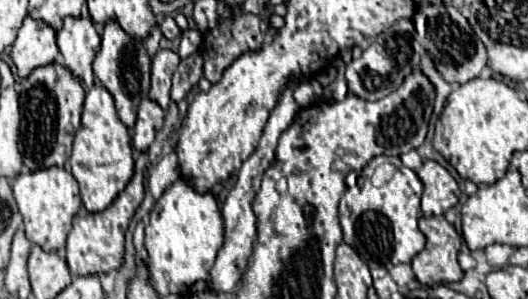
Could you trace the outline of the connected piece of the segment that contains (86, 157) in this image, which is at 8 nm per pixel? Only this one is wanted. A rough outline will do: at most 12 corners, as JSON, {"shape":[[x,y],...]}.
{"shape":[[102,85],[86,95],[70,169],[88,213],[134,175],[130,133]]}

